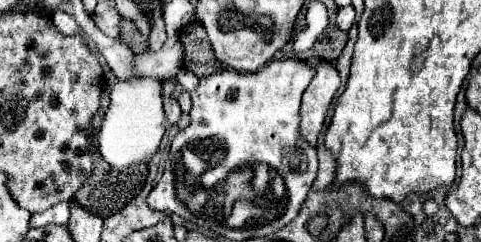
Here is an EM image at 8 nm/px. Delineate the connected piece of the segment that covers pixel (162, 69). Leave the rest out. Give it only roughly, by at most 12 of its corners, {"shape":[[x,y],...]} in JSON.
{"shape":[[168,40],[160,52],[132,56],[140,76],[160,80],[182,68],[180,42]]}

